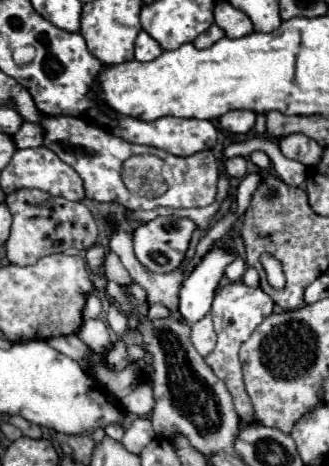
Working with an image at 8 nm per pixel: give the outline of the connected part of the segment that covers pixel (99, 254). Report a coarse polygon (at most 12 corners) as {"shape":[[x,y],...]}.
{"shape":[[101,245],[87,249],[85,259],[93,273],[99,273],[105,259]]}

